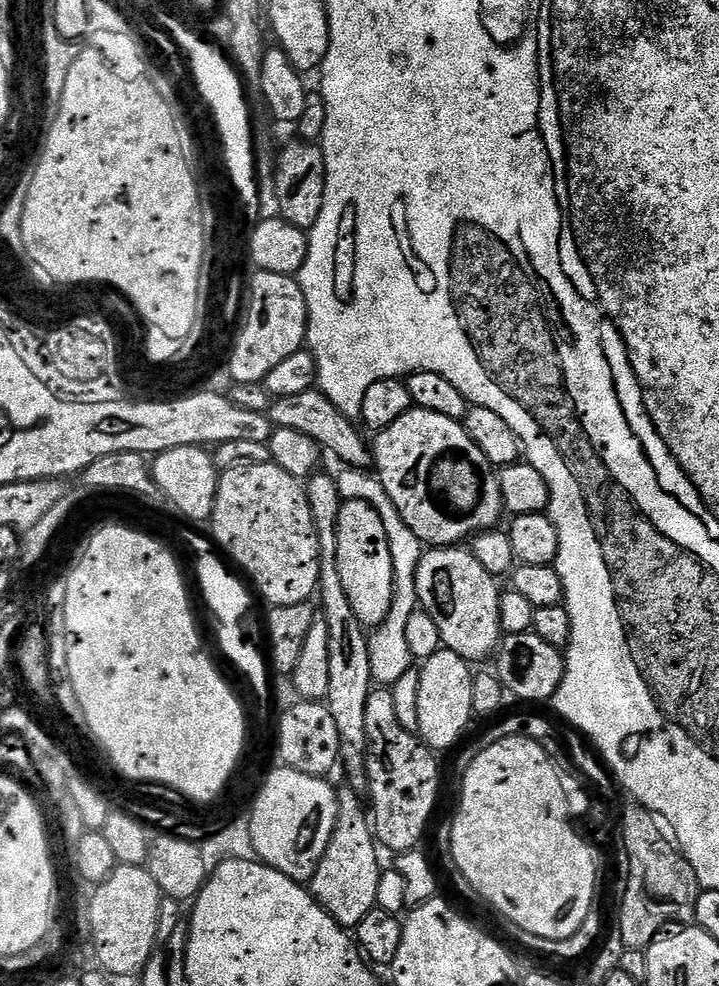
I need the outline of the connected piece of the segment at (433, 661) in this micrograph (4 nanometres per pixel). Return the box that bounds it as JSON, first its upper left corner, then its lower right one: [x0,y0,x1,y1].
[418,650,474,754]

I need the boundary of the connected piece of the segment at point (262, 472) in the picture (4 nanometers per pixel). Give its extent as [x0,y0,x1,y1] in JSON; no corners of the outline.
[210,464,320,606]

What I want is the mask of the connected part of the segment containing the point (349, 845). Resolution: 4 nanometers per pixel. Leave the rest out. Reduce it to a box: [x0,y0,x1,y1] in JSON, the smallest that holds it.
[310,786,382,930]

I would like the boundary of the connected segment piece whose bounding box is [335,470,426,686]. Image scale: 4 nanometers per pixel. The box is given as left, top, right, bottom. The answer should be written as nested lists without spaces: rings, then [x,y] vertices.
[[[344,470],[341,476],[335,477],[338,486],[338,494],[341,501],[361,500],[374,510],[378,510],[378,518],[382,518],[382,527],[386,529],[386,538],[390,542],[390,562],[394,566],[394,594],[390,614],[382,621],[379,628],[369,635],[368,649],[370,650],[370,674],[373,681],[380,686],[391,686],[406,674],[406,670],[414,667],[414,661],[410,654],[410,645],[406,642],[406,625],[410,614],[418,610],[420,599],[418,598],[418,566],[422,562],[426,546],[406,526],[402,514],[390,502],[390,494],[382,486],[382,482],[368,470]]]

